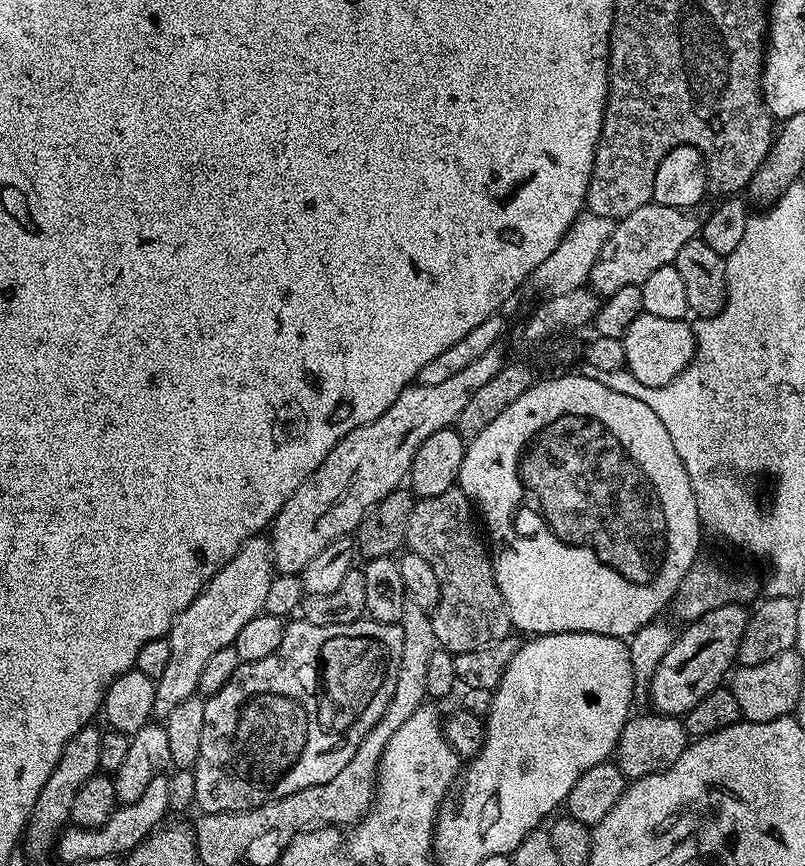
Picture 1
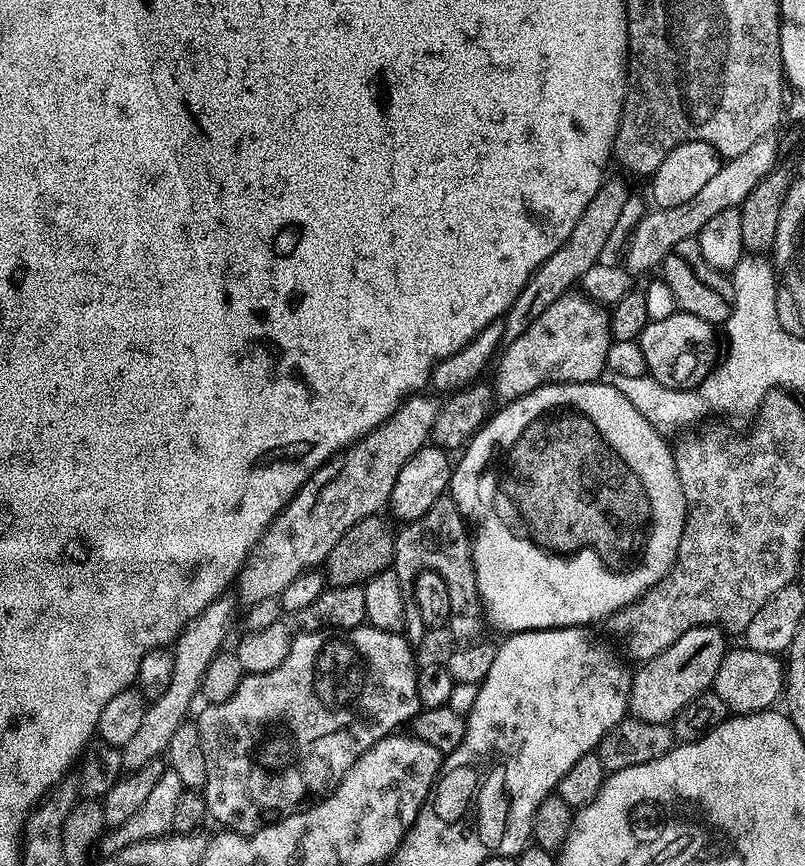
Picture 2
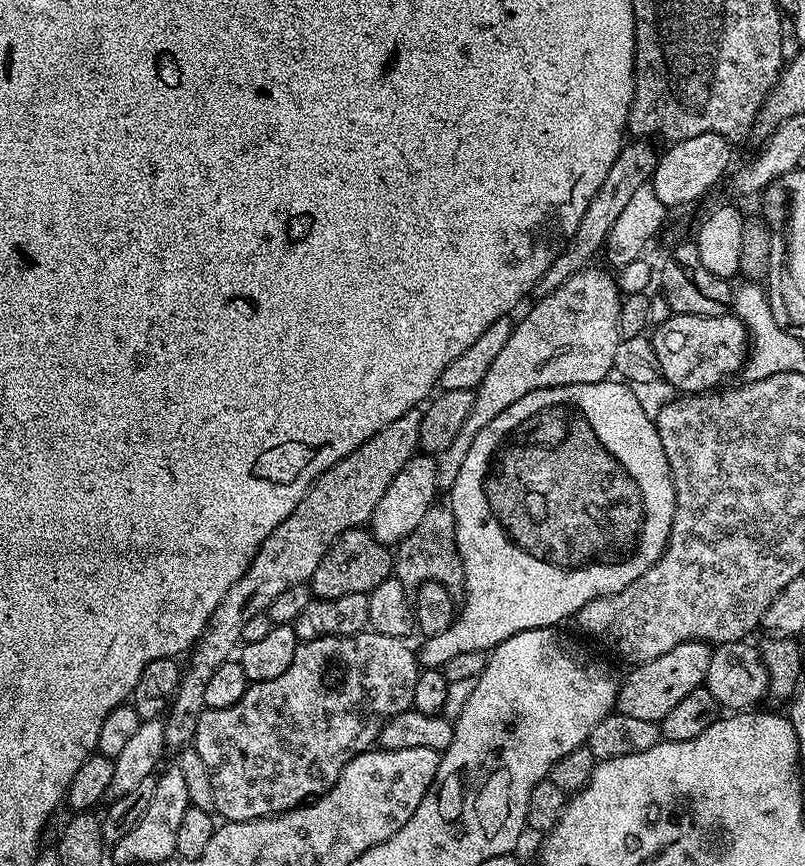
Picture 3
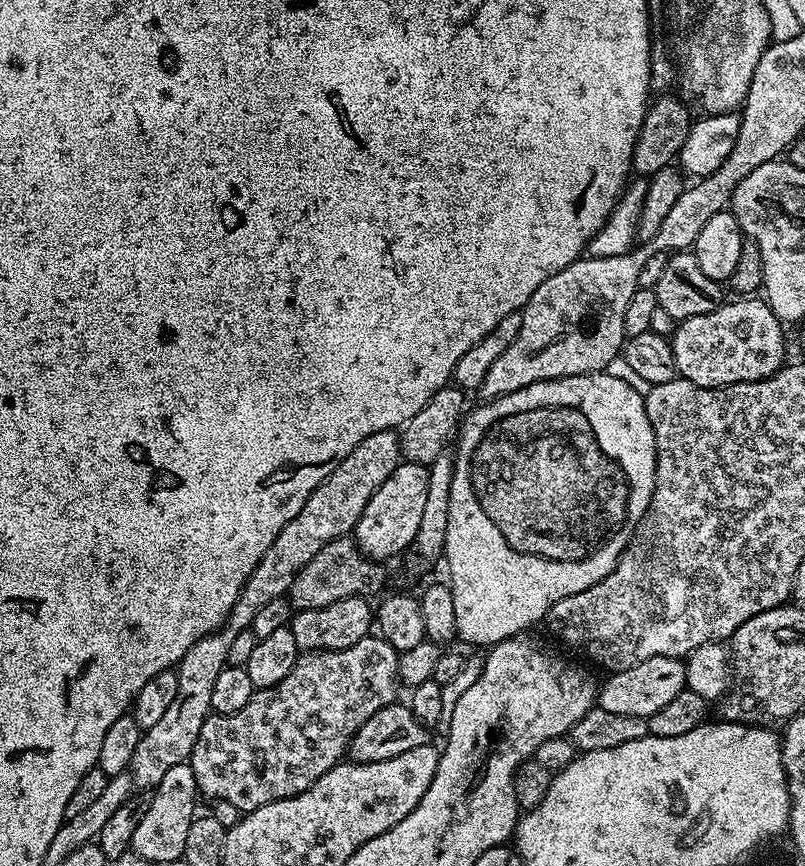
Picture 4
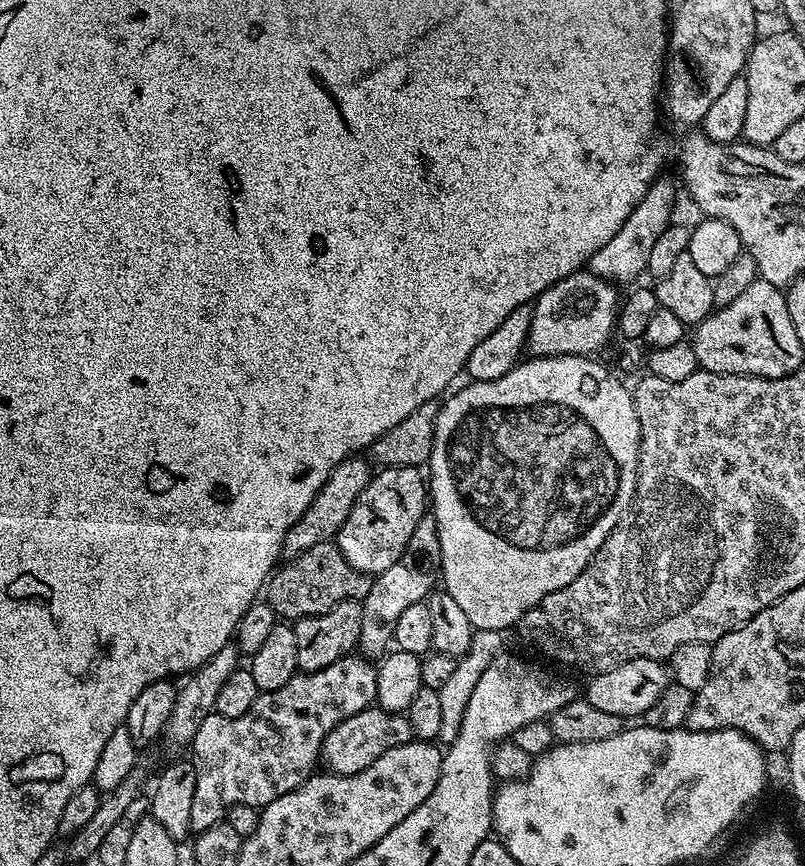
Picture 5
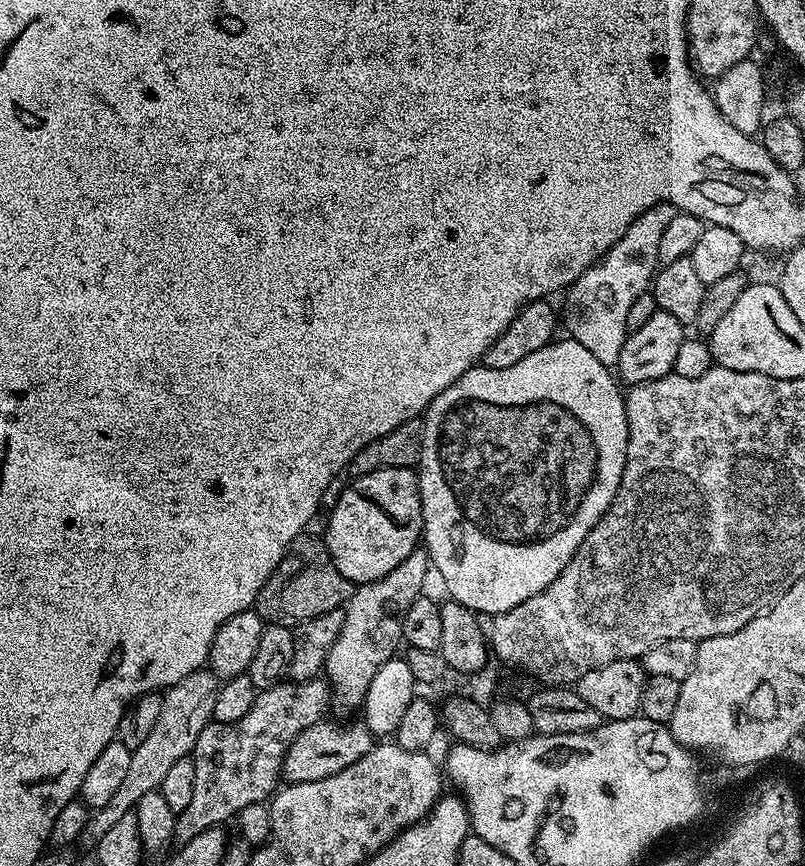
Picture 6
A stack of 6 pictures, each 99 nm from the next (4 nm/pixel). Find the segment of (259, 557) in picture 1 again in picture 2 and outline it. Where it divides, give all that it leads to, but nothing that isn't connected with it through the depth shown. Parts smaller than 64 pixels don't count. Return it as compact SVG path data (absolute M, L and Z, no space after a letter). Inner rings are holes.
M225 594L210 602L206 610L189 620L187 626L180 631L172 648L174 674L170 677L170 686L166 686L166 690L162 690L162 694L147 705L139 729L135 731L135 735L131 735L130 742L122 747L125 769L141 768L146 762L165 755L170 746L170 738L178 726L189 719L188 711L191 710L192 703L197 703L200 695L202 674L206 674L206 666L210 666L212 659L225 647L224 639L235 620L237 623L236 600L232 594Z

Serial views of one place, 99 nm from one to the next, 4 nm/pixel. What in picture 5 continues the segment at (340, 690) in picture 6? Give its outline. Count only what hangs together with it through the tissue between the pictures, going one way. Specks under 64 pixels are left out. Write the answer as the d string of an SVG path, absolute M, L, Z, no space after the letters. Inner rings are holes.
M425 514L418 522L418 526L414 526L414 534L410 534L410 542L406 542L402 558L398 558L398 562L394 562L390 570L379 573L373 579L370 594L366 594L362 601L359 651L368 658L383 657L393 643L392 635L394 626L398 626L398 617L409 606L425 603L440 579L440 547L436 519L431 514Z

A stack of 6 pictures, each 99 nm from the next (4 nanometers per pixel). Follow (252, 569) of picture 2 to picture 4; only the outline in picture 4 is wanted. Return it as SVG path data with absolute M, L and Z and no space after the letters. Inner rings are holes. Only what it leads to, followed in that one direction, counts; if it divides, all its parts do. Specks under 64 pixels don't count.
M382 430L378 434L370 434L362 438L362 442L358 442L358 446L354 446L354 450L350 450L350 454L346 454L346 458L342 458L342 462L338 462L334 470L330 470L330 474L313 490L310 498L306 498L306 506L302 506L302 510L298 510L298 514L294 514L294 518L290 518L290 522L282 526L278 538L274 538L270 550L262 554L262 562L254 566L254 574L250 574L250 578L244 583L244 589L238 594L238 602L234 602L224 627L194 642L194 646L186 650L186 654L176 665L174 671L178 678L178 695L174 698L174 703L166 709L166 715L141 735L137 749L134 750L130 775L137 789L155 790L158 782L162 782L162 777L166 775L166 770L185 763L191 757L194 746L198 742L198 734L202 734L202 722L206 722L206 718L212 712L210 694L214 690L214 681L217 680L220 671L229 665L228 655L234 638L238 637L240 631L251 629L258 610L262 610L266 602L274 602L274 598L279 596L287 597L290 586L302 570L302 566L306 566L306 562L310 562L310 558L314 558L314 554L318 554L318 550L322 550L326 542L347 537L355 529L358 518L362 518L362 510L366 510L366 502L374 498L378 486L382 486L382 482L386 482L386 478L390 478L390 474L394 474L394 470L401 463L399 431Z

